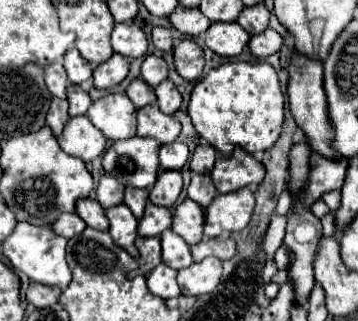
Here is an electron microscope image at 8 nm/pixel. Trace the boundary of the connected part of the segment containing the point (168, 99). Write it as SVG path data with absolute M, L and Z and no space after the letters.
M165 79L165 81L155 89L155 93L157 93L157 105L159 105L159 109L161 109L163 113L173 115L173 113L181 107L181 93L177 91L177 87L175 87L169 79Z

